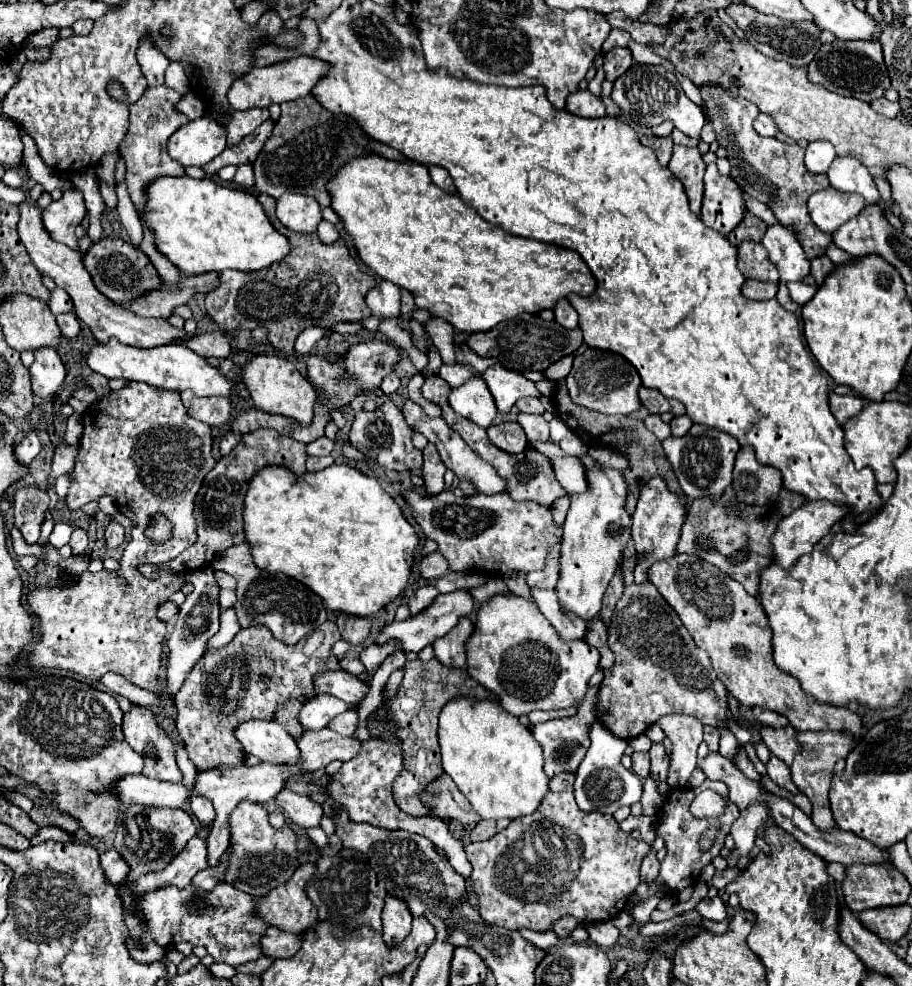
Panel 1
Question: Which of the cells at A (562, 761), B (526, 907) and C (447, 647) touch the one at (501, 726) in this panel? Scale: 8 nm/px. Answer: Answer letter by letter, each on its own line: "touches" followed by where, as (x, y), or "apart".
A: touches (542, 753)
B: touches (537, 807)
C: apart

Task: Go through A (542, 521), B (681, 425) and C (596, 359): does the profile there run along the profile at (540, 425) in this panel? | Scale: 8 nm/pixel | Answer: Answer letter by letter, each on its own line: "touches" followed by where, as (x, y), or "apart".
A: apart
B: apart
C: apart

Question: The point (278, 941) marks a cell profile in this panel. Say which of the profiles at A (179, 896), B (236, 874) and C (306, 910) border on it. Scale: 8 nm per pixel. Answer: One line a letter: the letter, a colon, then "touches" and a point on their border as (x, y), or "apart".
A: touches (259, 941)
B: apart
C: touches (285, 930)

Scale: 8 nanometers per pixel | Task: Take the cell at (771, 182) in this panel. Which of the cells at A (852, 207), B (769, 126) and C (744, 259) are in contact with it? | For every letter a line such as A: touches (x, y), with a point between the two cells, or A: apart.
A: touches (809, 213)
B: touches (756, 130)
C: apart

